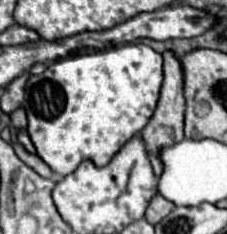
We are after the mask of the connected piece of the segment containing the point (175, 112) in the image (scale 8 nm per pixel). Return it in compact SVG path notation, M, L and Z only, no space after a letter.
M164 51L162 57L164 57L164 83L160 89L160 99L158 99L158 105L154 109L152 119L148 121L144 131L140 131L142 139L146 141L146 149L150 153L150 161L152 161L156 175L162 173L162 163L160 163L158 151L162 147L168 147L168 145L184 139L184 75L182 75L182 63L172 51Z

